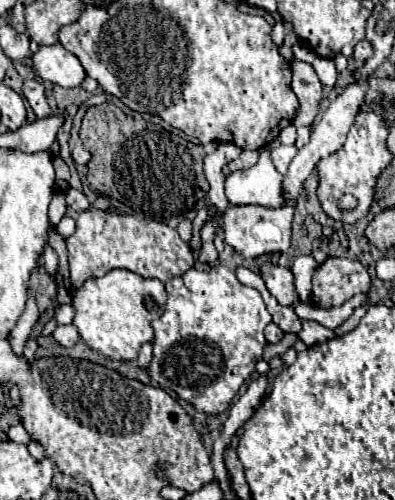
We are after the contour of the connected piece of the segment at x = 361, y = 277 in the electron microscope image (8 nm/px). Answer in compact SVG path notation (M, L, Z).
M327 258L313 276L311 304L317 308L335 308L351 296L369 290L369 274L359 260Z

